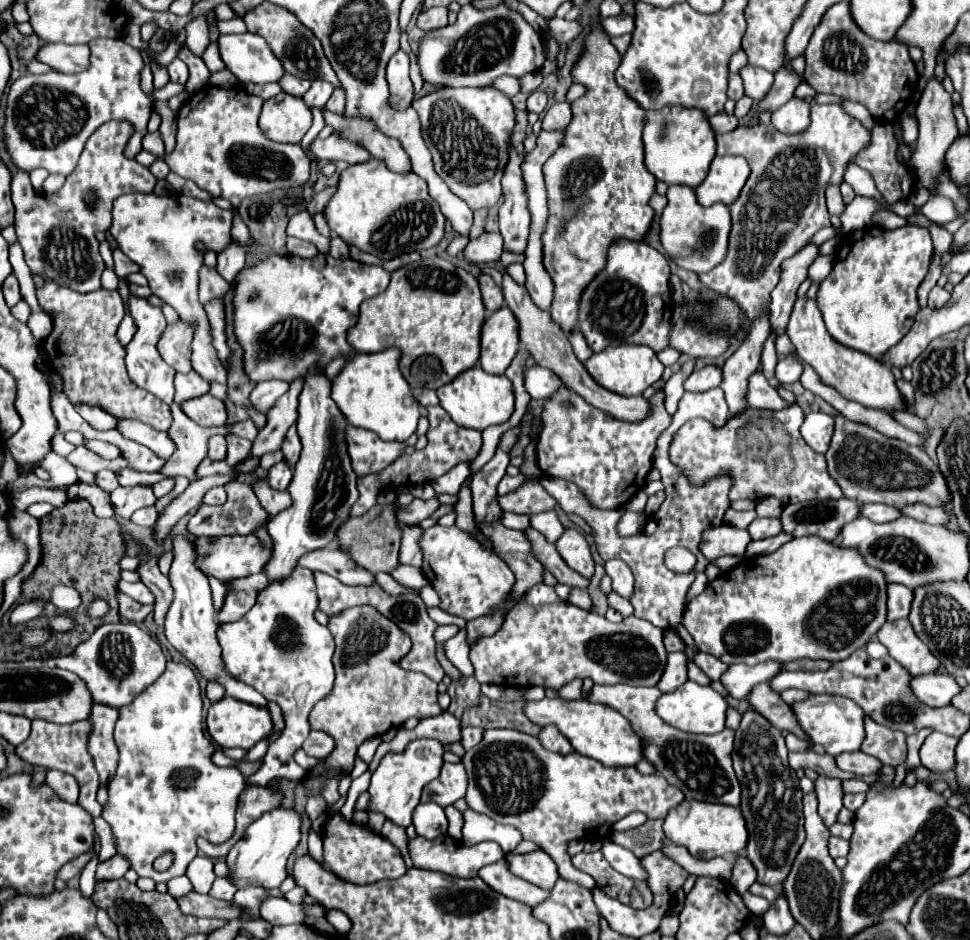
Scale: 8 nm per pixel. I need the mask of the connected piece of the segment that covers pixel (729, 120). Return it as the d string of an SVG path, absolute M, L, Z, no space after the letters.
M726 111L716 113L716 117L710 117L710 123L716 133L728 133L728 125L738 125L738 119L734 115L728 115Z

